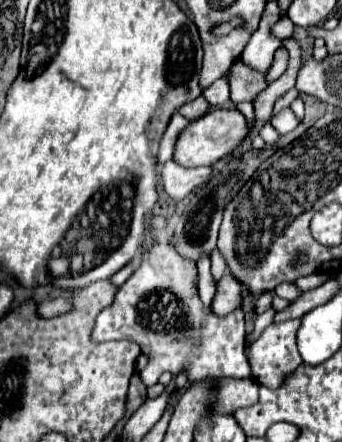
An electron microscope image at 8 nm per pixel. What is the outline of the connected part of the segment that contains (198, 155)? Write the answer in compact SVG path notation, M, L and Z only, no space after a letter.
M212 108L204 118L192 122L178 138L174 160L186 168L194 166L212 166L214 162L222 160L224 156L232 154L240 142L252 132L254 124L250 124L244 114L236 108Z

